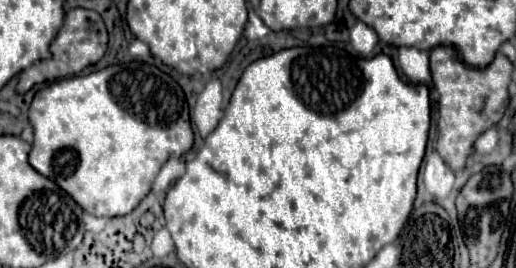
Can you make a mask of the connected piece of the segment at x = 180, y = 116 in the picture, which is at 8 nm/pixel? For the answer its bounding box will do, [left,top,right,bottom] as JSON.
[28,61,194,217]

